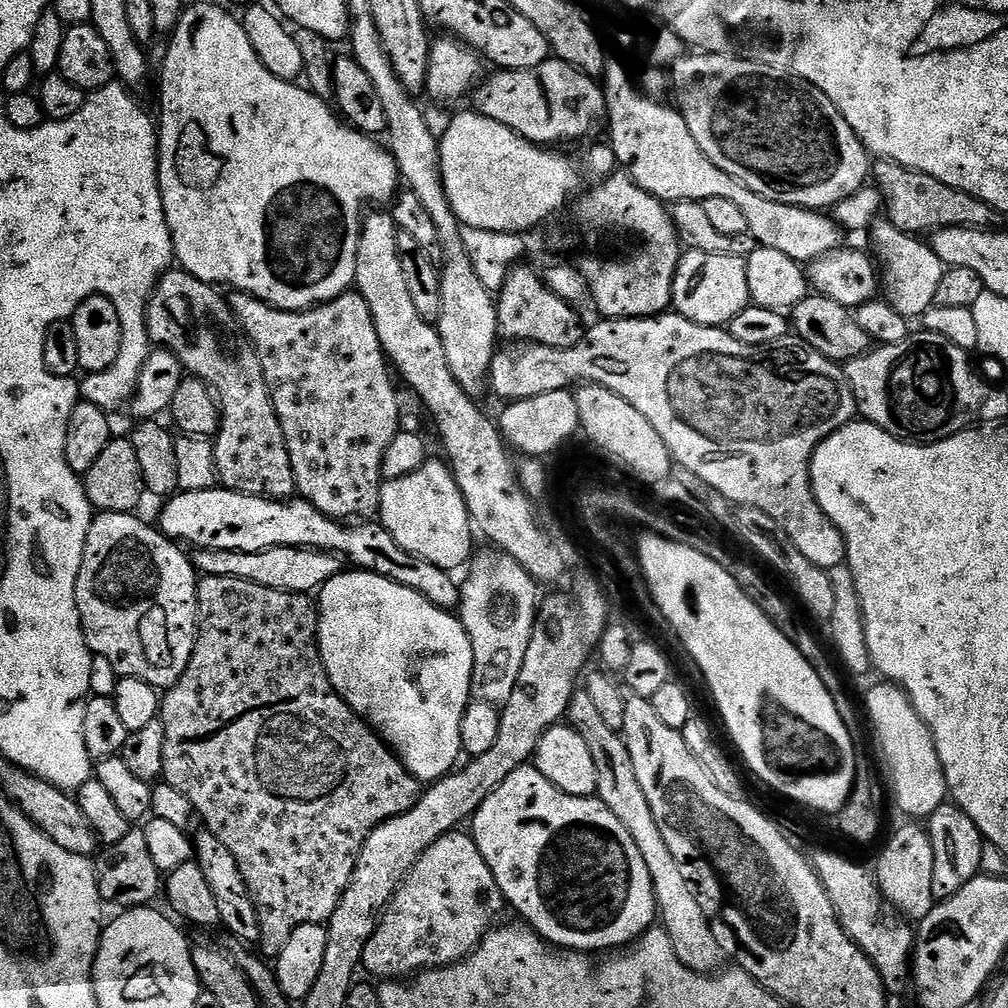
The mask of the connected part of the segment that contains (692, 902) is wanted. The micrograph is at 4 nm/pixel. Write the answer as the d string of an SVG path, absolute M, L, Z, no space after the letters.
M578 690L570 698L566 724L579 734L582 742L586 742L590 758L594 758L596 796L608 807L610 814L614 814L614 818L618 818L622 826L630 830L630 838L634 838L634 846L638 846L646 862L646 870L650 870L658 916L663 931L670 934L673 956L678 957L680 963L691 971L715 973L721 967L720 960L725 959L724 951L720 948L718 938L714 938L712 921L706 918L702 906L698 906L698 898L692 893L686 878L682 878L682 870L678 862L674 862L674 854L670 854L670 846L666 846L666 838L662 838L658 822L654 822L650 802L646 802L646 794L634 775L634 762L630 762L630 750L626 750L623 735L617 729L606 726L587 690Z

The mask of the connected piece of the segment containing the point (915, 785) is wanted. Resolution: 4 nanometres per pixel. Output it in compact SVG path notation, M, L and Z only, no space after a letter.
M879 682L868 692L868 716L872 719L872 728L876 731L876 740L892 767L892 792L896 795L896 804L905 812L908 818L927 818L934 810L938 810L940 804L945 803L948 796L948 783L944 777L944 771L938 758L936 743L932 737L932 731L928 729L918 710L914 710L912 699L904 692L899 684L891 682Z

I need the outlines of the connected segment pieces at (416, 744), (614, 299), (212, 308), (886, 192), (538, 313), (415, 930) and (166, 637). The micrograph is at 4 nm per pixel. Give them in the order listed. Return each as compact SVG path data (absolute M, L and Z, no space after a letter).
M345 570L341 572L339 576L330 578L330 582L326 582L323 588L319 589L318 611L320 613L320 657L326 666L326 674L334 686L334 690L339 694L340 697L342 697L343 700L347 702L347 704L349 704L349 706L351 706L352 709L356 711L358 715L364 719L364 721L366 721L368 725L370 725L372 728L375 728L377 736L381 737L384 743L387 744L397 756L399 756L400 761L404 763L404 769L406 769L411 776L415 776L416 779L421 782L435 782L441 780L443 776L447 776L449 772L453 771L453 769L457 767L456 759L458 759L459 756L462 756L462 749L460 746L460 739L462 738L462 718L464 717L464 711L468 709L468 705L470 703L470 697L472 695L471 678L472 671L474 670L474 650L471 649L470 638L468 637L468 634L463 628L459 619L457 619L457 617L453 615L451 611L442 609L436 604L431 604L431 602L429 602L420 592L415 592L412 588L407 588L398 582L394 582L388 576L379 576L378 573L367 570Z
M620 170L603 177L588 193L586 192L575 201L578 223L589 224L596 232L629 232L630 235L636 236L637 240L636 249L621 260L603 260L600 256L592 256L589 260L578 264L578 269L588 284L588 290L597 304L601 317L641 320L647 316L667 313L672 308L674 278L680 265L682 245L680 235L676 232L672 221L671 211L666 207L665 201L642 190L642 186L635 184L627 174Z
M169 270L165 272L164 277L156 283L156 290L152 299L148 301L148 337L151 338L153 345L163 346L168 351L173 352L180 359L188 376L197 376L199 380L206 381L208 387L214 390L214 395L220 406L220 428L214 437L213 450L219 483L223 487L229 488L232 492L250 492L254 496L266 496L269 500L284 502L296 492L296 479L294 478L294 470L290 466L290 454L286 446L286 438L282 434L280 419L274 410L274 402L270 398L270 390L266 386L266 374L262 374L262 362L258 362L258 354L254 350L250 338L242 330L238 318L232 313L232 307L228 305L227 299L223 295L220 297L216 292L219 291L213 285L202 282L183 270Z
M877 159L871 165L870 176L875 187L880 189L888 223L903 232L931 234L954 226L989 230L1001 227L1002 216L996 209L962 190L946 186L946 182L938 182L938 178L930 178L930 174L915 172L912 168L895 164L893 160Z
M513 266L509 270L505 284L501 286L496 300L498 333L508 342L545 344L551 348L572 348L585 334L585 327L578 312L554 290L544 285L543 275L532 268Z
M464 830L447 832L442 838L438 838L438 842L434 842L434 846L421 854L416 865L400 883L398 891L393 894L381 915L380 925L366 942L363 971L384 976L380 978L408 978L425 970L458 964L493 931L497 923L495 920L505 908L506 901L502 890L498 882L494 882L494 874L490 866L486 866L486 858L482 858L482 850L478 850L475 840Z
M101 512L93 515L82 570L76 583L78 614L84 637L93 654L106 658L121 678L129 676L157 690L173 688L182 678L196 645L198 573L190 556L177 541L152 528L131 512Z

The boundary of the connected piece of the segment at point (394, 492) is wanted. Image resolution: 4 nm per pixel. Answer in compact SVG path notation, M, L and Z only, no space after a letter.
M429 458L406 478L384 480L380 486L379 523L412 556L421 556L439 568L457 570L473 559L474 525L468 519L468 507L458 490L452 469L443 459Z

